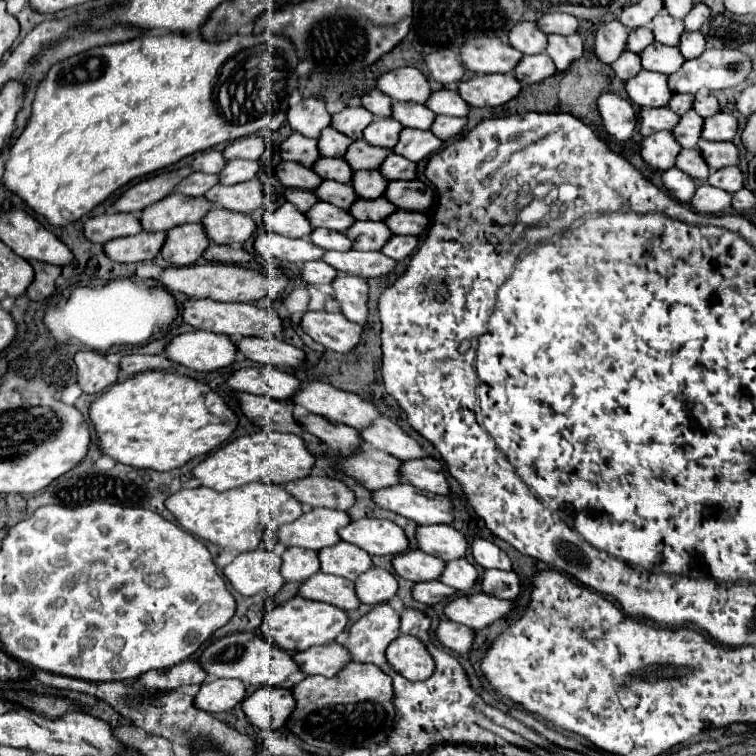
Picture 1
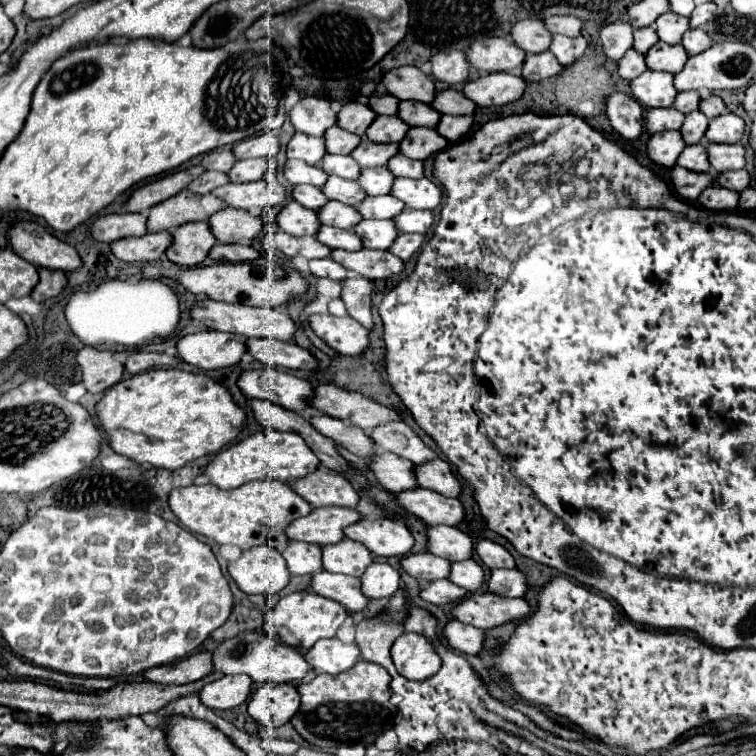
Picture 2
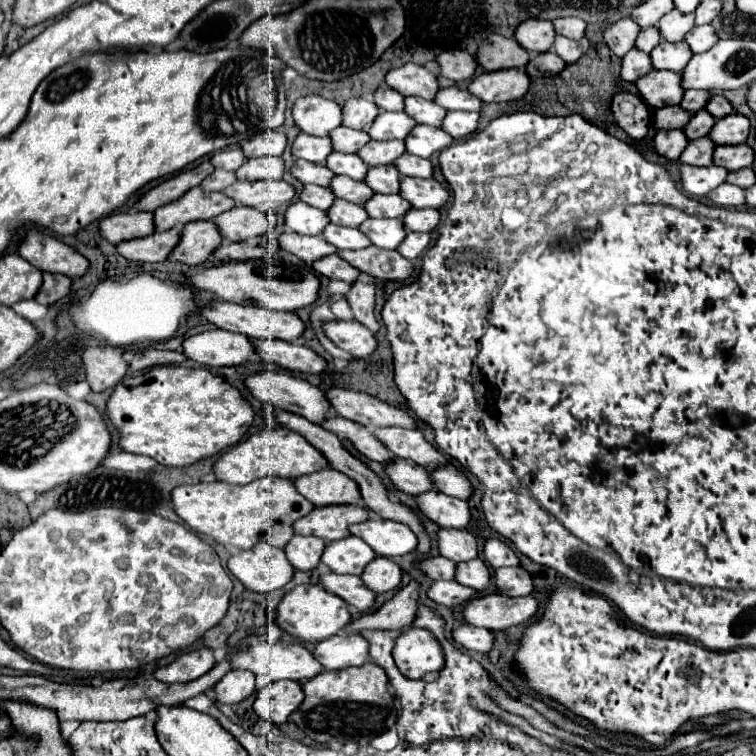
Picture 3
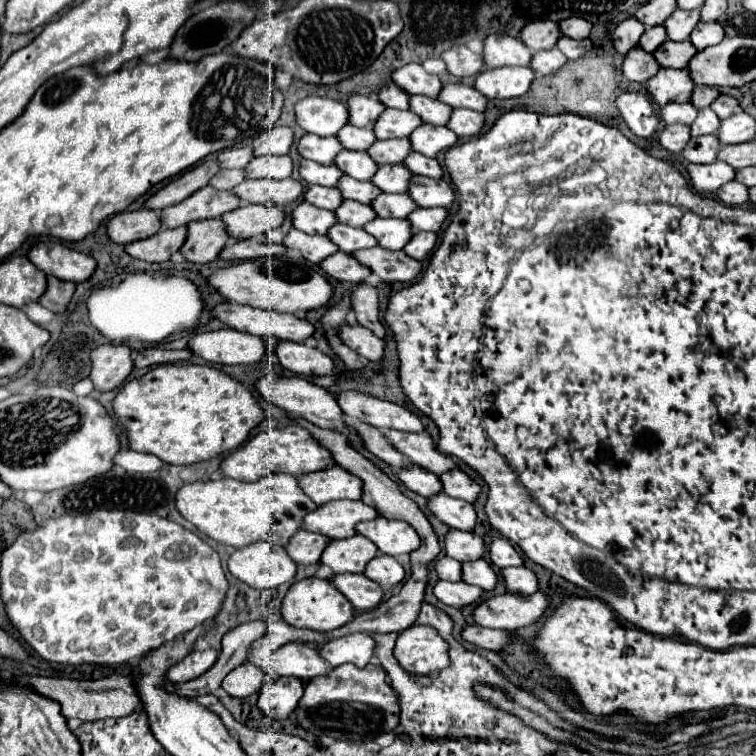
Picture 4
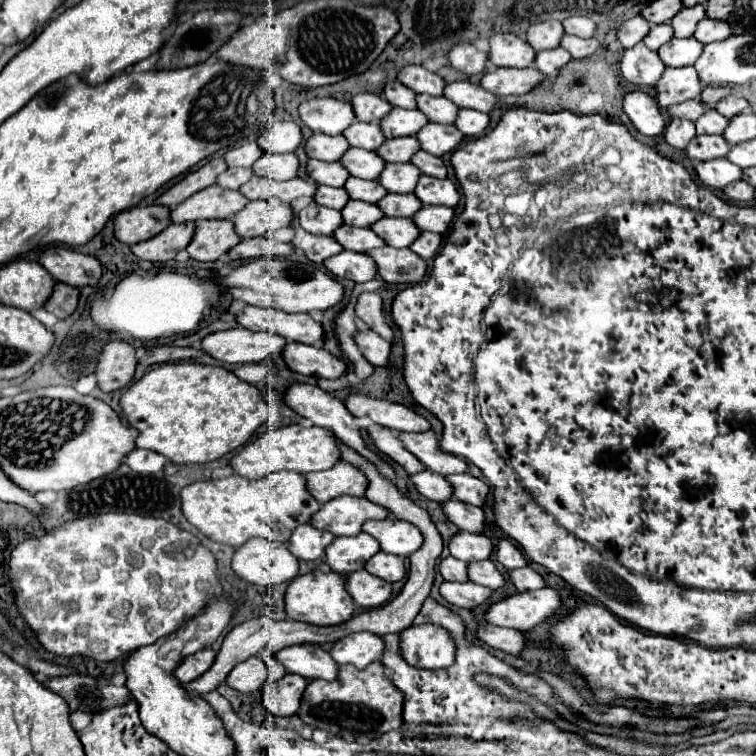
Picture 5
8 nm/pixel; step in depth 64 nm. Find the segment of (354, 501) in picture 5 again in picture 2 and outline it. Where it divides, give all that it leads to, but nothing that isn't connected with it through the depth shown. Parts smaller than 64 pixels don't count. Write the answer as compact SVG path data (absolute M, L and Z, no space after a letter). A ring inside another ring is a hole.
M314 508L308 516L294 520L286 528L288 540L328 546L344 538L344 528L360 518L356 510L348 508Z

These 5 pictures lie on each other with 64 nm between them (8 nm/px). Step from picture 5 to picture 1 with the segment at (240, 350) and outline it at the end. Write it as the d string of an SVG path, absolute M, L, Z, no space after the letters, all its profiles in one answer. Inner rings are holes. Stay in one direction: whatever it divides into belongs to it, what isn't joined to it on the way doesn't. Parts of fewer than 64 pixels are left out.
M196 330L174 336L166 348L166 358L196 372L212 372L236 360L236 348L228 336Z

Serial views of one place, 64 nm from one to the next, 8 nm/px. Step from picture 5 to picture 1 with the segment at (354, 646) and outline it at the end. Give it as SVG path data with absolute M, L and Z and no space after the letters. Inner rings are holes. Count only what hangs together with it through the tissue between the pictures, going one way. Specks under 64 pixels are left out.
M336 642L328 646L312 646L304 652L296 652L292 658L306 676L322 674L326 678L336 676L338 670L350 662L348 650Z

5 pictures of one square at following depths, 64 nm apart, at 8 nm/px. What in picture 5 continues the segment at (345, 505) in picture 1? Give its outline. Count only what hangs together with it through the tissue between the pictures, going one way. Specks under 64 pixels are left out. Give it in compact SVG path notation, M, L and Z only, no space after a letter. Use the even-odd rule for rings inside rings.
M338 462L330 470L306 474L306 488L320 504L324 504L332 498L344 496L344 494L364 496L366 486L368 486L368 482L364 480L364 476L360 476L360 472L356 472L356 468L352 468L350 464L344 464L344 462Z

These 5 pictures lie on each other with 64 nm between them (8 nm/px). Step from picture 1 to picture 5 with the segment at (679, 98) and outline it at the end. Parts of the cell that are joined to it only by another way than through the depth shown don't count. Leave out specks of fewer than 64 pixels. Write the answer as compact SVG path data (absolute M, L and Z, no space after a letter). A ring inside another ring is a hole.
M704 86L698 100L700 100L702 104L706 104L706 106L712 108L720 98L724 98L724 96L728 96L728 94L732 94L730 88L722 88L722 86Z

